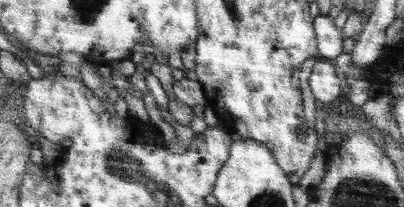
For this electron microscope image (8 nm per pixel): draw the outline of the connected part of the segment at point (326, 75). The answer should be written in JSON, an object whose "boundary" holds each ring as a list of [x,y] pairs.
{"boundary":[[[323,58],[317,59],[309,77],[309,83],[314,97],[326,106],[334,106],[334,99],[338,99],[338,95],[342,93],[340,79],[334,67],[326,63],[326,59]]]}

